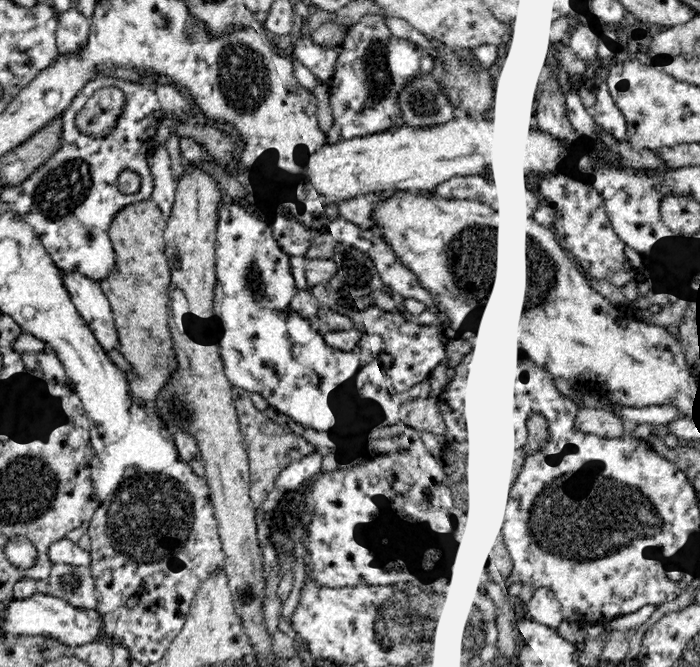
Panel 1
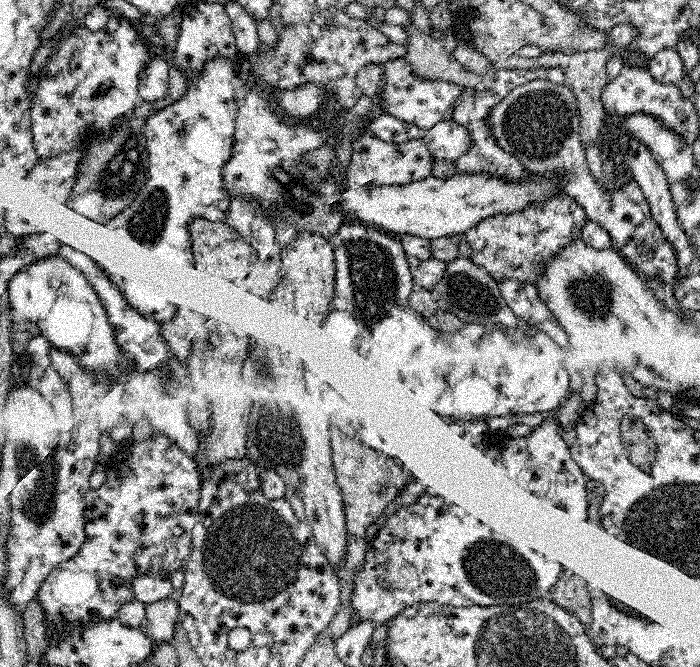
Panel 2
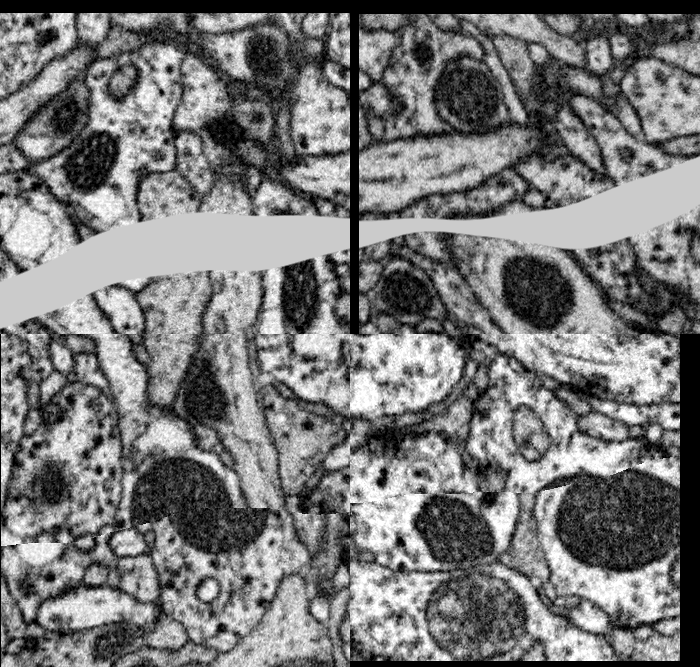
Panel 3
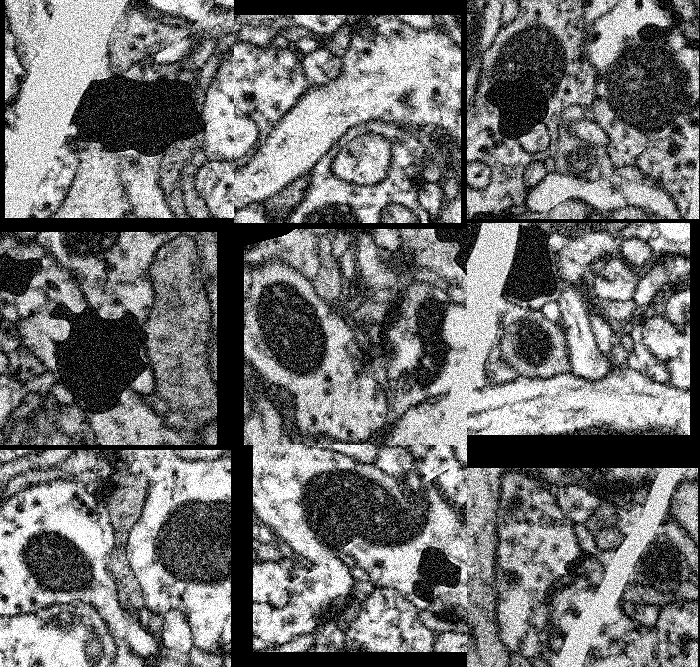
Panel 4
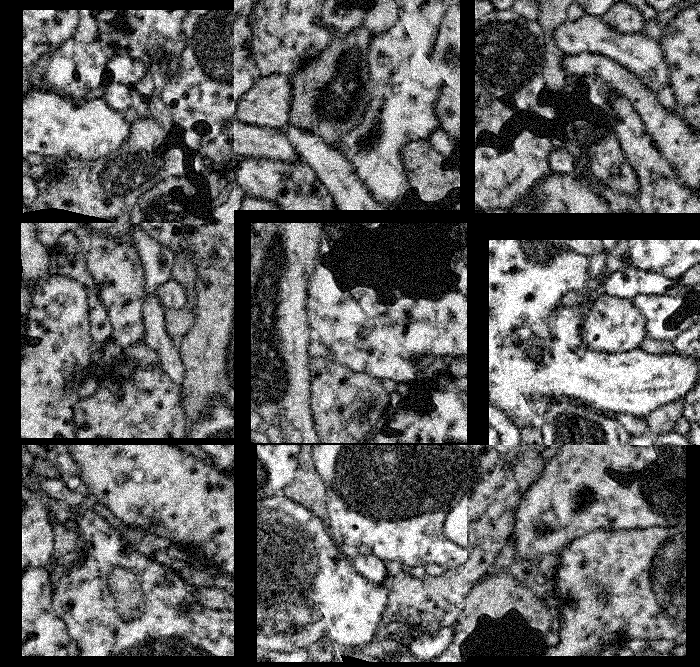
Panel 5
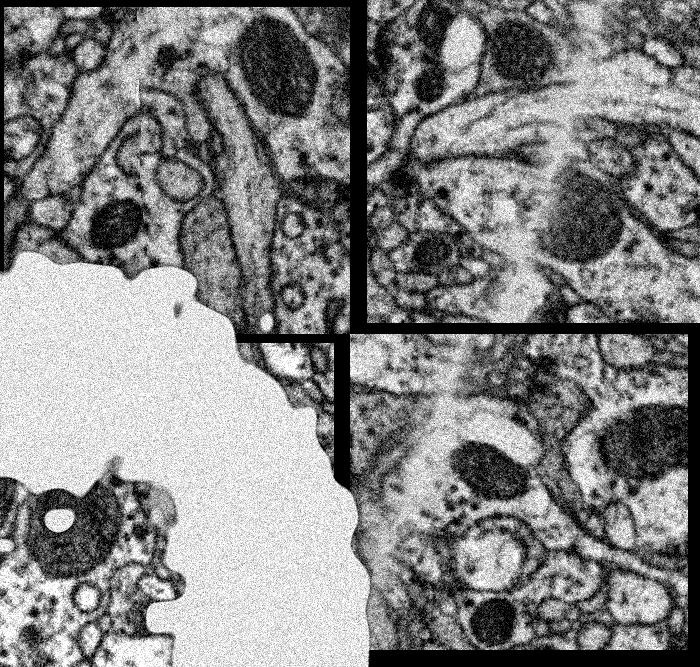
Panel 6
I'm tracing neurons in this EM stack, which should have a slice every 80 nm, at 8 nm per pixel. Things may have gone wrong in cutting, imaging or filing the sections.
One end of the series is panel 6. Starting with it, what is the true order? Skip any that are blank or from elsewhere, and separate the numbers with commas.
6, 4, 1, 3, 2, 5

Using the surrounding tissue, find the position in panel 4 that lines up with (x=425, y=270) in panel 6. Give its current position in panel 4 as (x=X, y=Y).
(x=651, y=584)

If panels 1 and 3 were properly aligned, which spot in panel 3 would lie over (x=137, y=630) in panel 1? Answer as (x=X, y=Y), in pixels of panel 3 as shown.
(x=210, y=620)

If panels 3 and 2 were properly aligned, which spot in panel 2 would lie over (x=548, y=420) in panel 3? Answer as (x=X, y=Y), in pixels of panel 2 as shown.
(x=655, y=432)

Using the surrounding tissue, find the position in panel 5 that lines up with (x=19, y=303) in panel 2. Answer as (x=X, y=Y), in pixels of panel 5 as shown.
(x=253, y=191)

